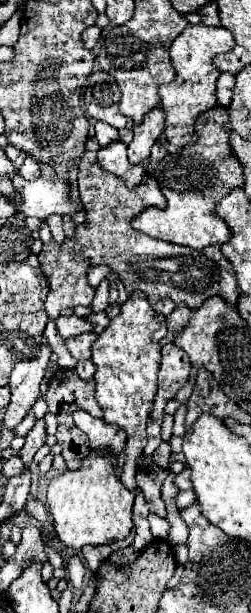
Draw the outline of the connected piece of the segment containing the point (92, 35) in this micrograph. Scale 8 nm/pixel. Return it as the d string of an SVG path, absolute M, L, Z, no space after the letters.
M90 26L90 28L86 28L86 30L82 32L82 38L84 38L86 48L94 48L96 42L98 42L98 38L100 38L100 34L102 34L102 28L98 28L98 26Z

